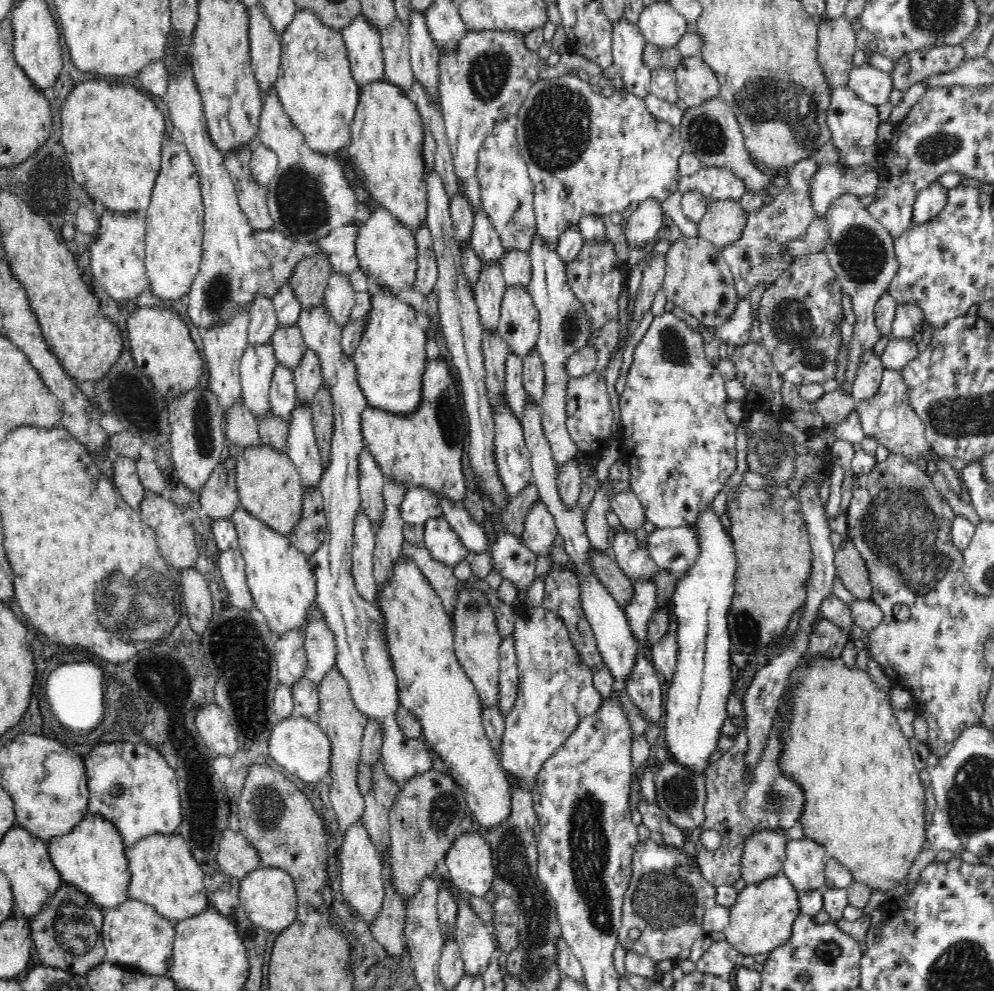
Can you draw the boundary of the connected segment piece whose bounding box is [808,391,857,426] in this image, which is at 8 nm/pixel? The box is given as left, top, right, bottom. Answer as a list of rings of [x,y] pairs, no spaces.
[[[838,391],[824,394],[814,403],[809,403],[808,411],[822,416],[825,424],[833,422],[837,426],[850,414],[850,410],[856,407],[856,401],[853,396],[843,396]]]

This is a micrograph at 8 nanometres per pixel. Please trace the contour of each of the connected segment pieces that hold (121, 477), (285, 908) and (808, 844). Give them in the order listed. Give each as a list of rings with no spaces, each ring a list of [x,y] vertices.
[[[113,456],[114,486],[118,493],[122,495],[122,500],[130,505],[138,517],[142,519],[140,510],[141,502],[146,494],[146,490],[139,479],[135,460],[130,457]]]
[[[260,866],[239,879],[239,900],[250,922],[268,933],[280,934],[297,917],[298,900],[293,878],[285,870],[276,867]]]
[[[804,836],[803,839],[789,839],[785,851],[786,858],[783,862],[782,872],[789,878],[796,891],[801,893],[825,888],[825,864],[829,856],[822,845]]]

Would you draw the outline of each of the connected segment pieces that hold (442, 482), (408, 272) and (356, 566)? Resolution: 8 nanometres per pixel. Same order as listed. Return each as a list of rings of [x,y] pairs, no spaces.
[[[444,355],[428,360],[422,374],[422,401],[410,415],[394,415],[370,407],[361,412],[363,442],[384,476],[403,484],[430,488],[439,496],[460,503],[466,492],[462,473],[464,408],[458,379],[452,377]]]
[[[378,209],[363,222],[357,230],[355,248],[359,267],[370,282],[388,287],[392,294],[408,290],[416,282],[418,248],[414,232],[399,222],[388,209]]]
[[[358,508],[354,516],[353,544],[351,552],[351,573],[357,592],[363,600],[373,603],[376,600],[377,586],[373,567],[375,549],[375,531],[365,510]]]

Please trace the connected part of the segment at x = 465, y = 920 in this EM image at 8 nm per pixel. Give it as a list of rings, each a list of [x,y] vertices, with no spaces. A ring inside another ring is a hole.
[[[442,864],[434,868],[428,877],[436,881],[438,888],[444,885],[456,903],[455,940],[460,948],[465,972],[484,974],[490,960],[498,954],[492,929],[474,912],[459,888],[452,884]]]

